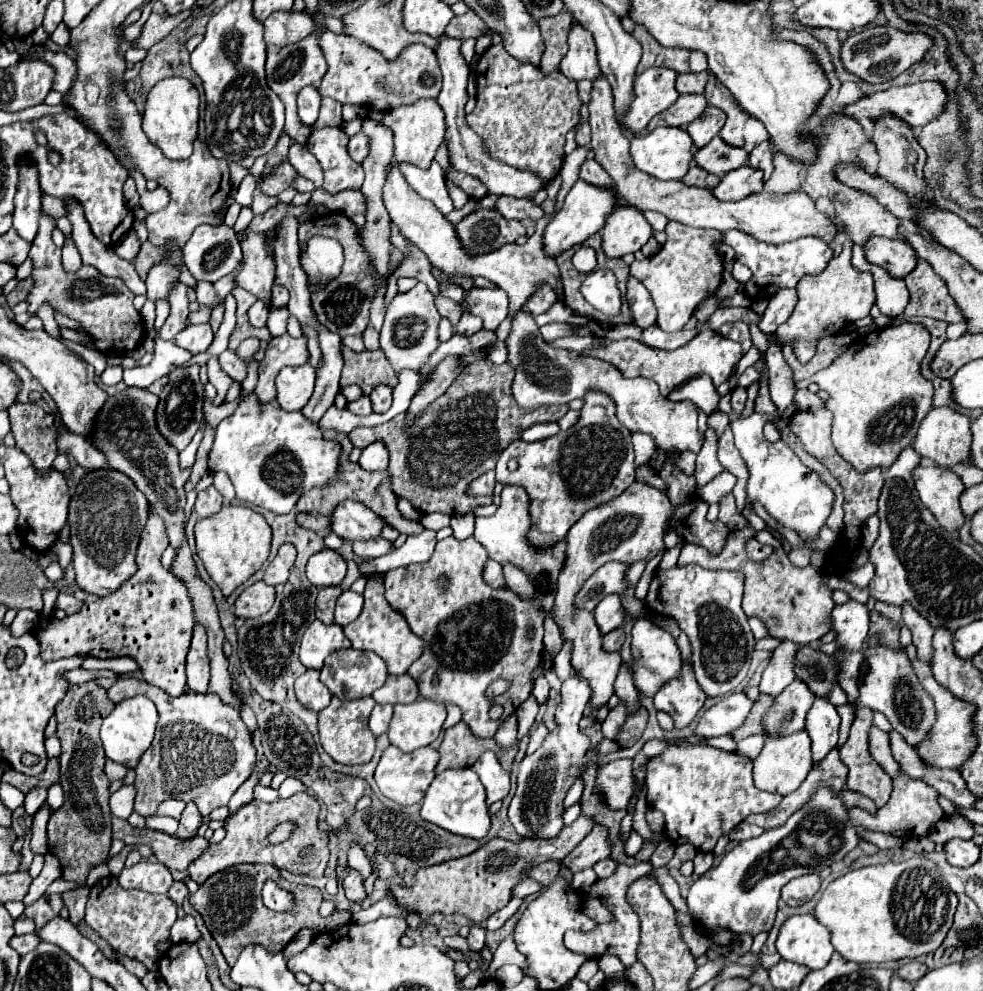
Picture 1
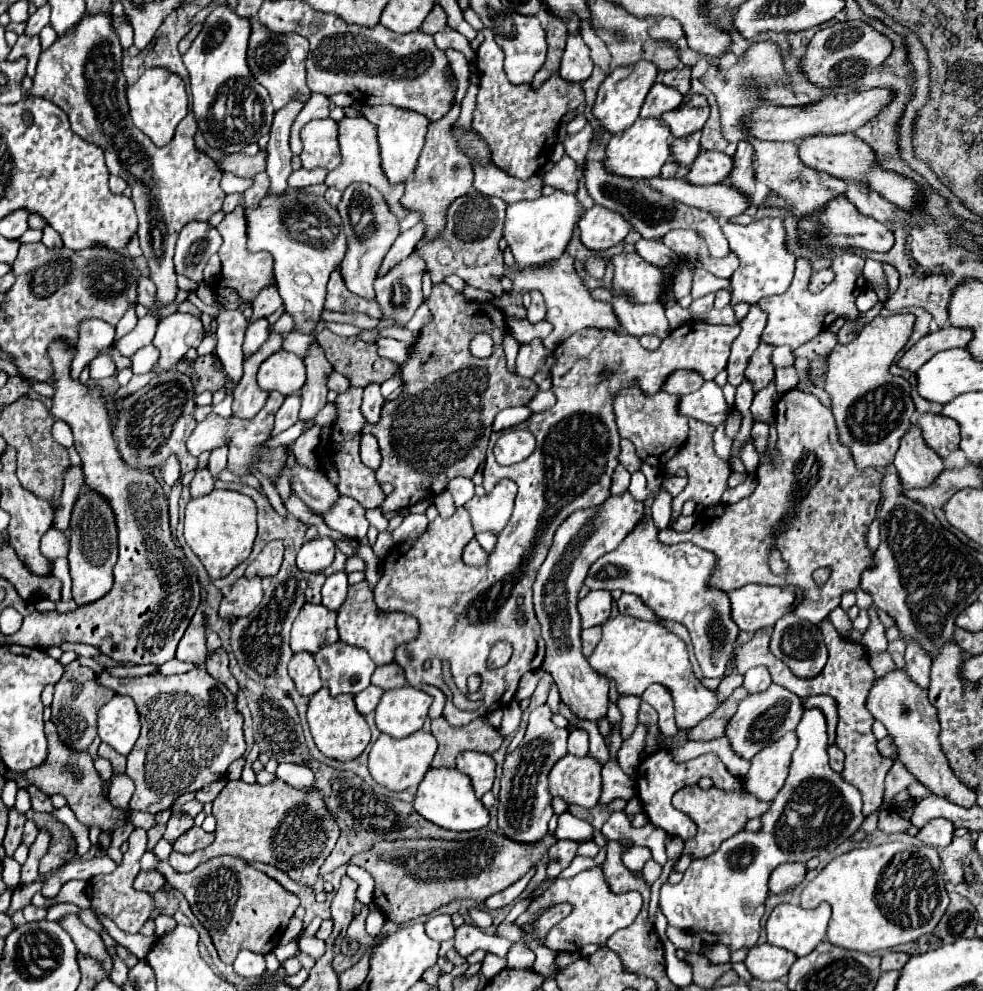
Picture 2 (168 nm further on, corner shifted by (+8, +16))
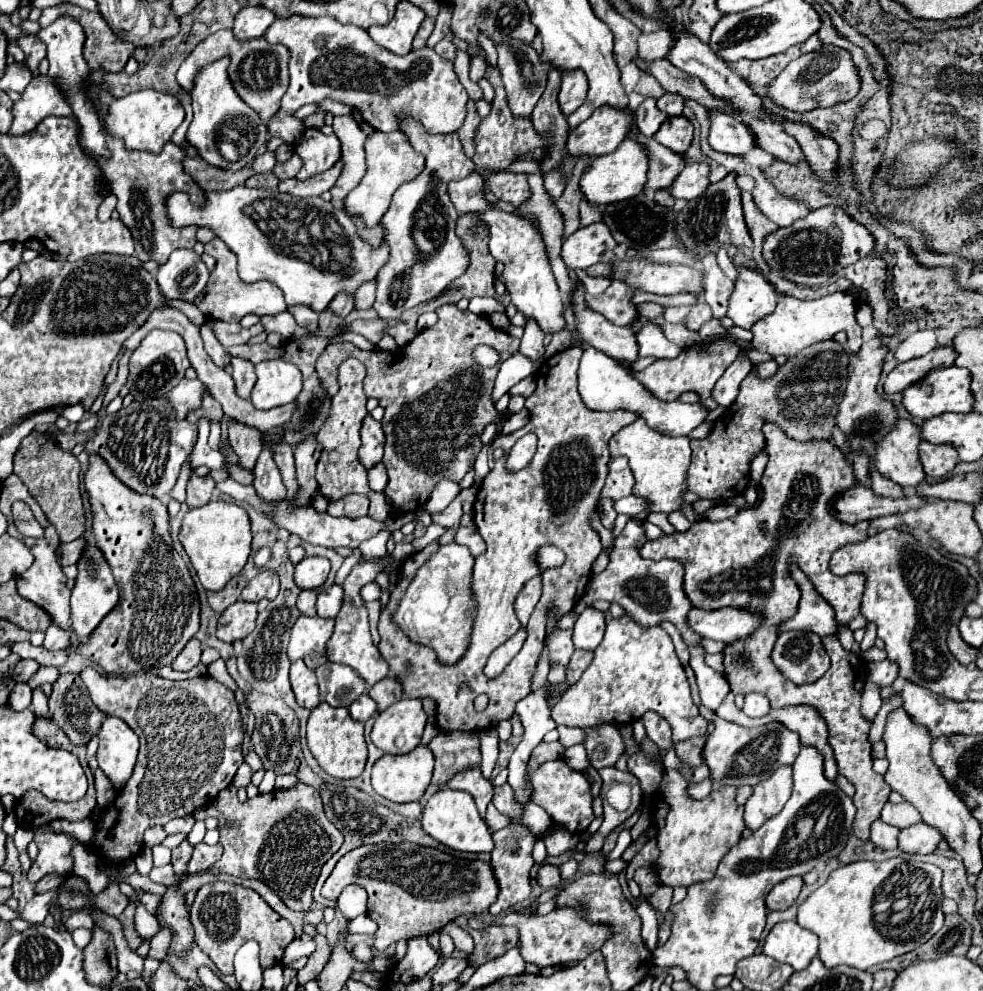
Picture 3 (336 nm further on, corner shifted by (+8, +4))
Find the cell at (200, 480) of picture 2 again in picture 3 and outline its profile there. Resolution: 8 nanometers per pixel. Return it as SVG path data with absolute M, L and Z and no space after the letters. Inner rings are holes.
M191 474L189 482L187 482L187 504L189 504L189 508L205 506L213 496L213 488L215 488L215 482L209 476L199 478L199 476Z

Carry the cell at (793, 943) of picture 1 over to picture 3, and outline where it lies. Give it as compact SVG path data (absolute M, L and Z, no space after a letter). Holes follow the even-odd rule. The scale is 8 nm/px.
M795 920L791 922L779 922L771 928L771 932L765 938L763 954L777 960L791 964L795 970L803 970L813 956L817 954L819 938L801 928Z

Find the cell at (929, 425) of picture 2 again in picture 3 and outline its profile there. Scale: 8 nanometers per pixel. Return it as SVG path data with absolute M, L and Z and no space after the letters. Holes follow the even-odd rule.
M921 440L919 456L923 462L925 474L933 478L947 476L959 462L959 456L953 444L931 444L927 440Z

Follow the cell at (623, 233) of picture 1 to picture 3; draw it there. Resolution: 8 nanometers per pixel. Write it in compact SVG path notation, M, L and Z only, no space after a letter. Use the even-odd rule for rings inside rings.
M595 222L565 238L561 256L567 268L585 270L593 264L615 260L615 248L617 242L613 240L609 228L603 222Z

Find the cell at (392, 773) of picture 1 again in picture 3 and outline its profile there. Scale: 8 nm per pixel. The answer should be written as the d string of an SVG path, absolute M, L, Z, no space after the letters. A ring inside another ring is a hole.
M419 744L417 748L413 748L407 754L381 756L373 766L371 784L379 796L383 796L391 802L415 802L427 790L427 786L431 782L431 774L433 774L433 752L427 746Z

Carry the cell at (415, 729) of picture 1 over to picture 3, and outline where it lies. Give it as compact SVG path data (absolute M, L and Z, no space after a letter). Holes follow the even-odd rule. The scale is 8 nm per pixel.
M401 698L375 716L371 740L387 754L407 754L421 744L425 724L421 700Z

